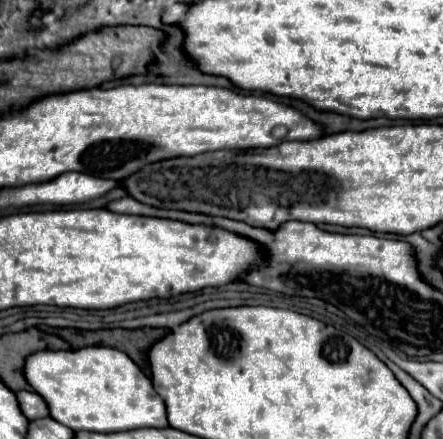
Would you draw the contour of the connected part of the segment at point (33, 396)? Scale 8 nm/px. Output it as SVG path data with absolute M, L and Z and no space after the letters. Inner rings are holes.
M20 390L20 392L16 392L16 396L18 396L18 404L22 404L22 414L28 420L38 420L38 418L48 416L48 406L36 392Z

